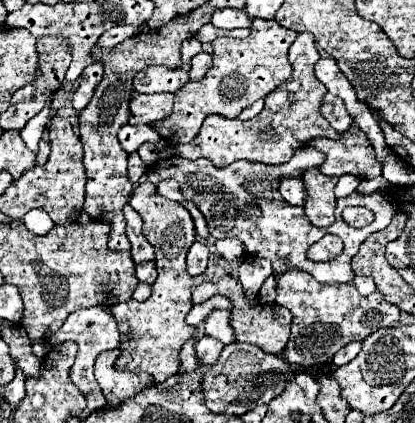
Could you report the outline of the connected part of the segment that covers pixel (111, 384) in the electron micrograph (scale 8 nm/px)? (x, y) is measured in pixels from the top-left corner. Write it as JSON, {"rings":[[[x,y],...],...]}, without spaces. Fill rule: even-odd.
{"rings":[[[103,351],[97,355],[95,377],[111,407],[117,407],[125,399],[134,397],[143,389],[154,385],[148,373],[131,373],[115,369],[115,365],[109,363],[109,351]]]}

